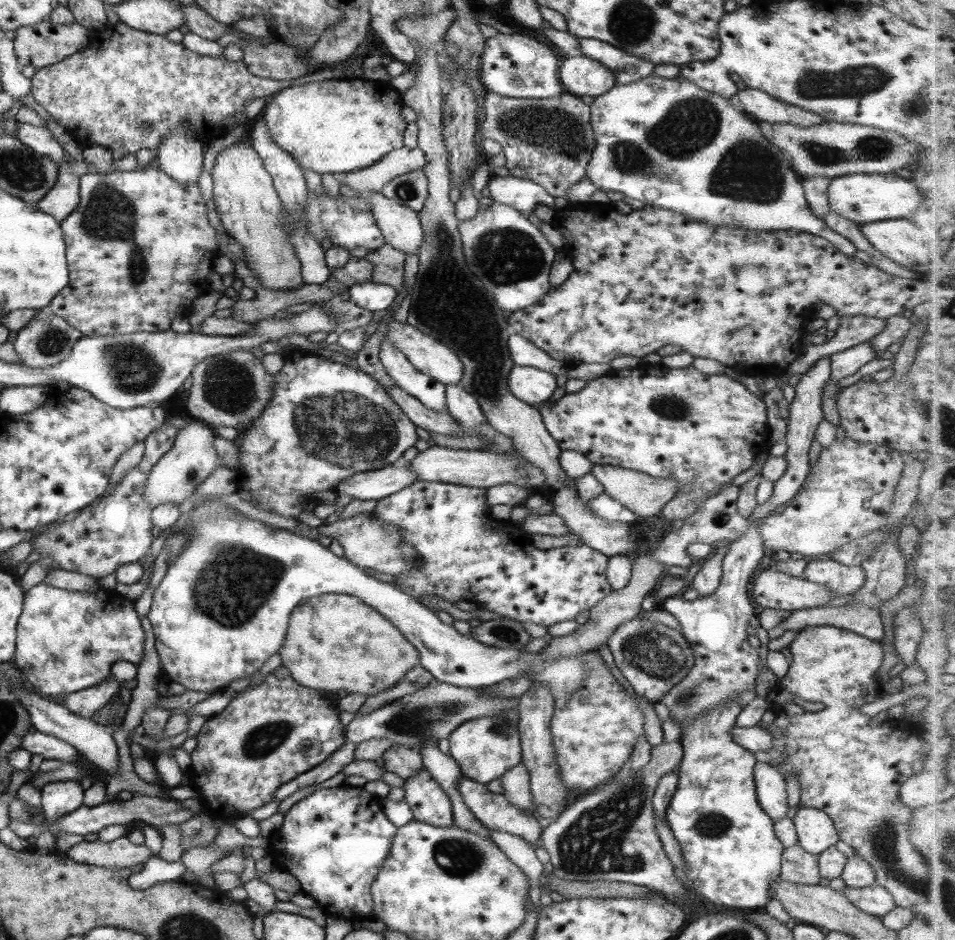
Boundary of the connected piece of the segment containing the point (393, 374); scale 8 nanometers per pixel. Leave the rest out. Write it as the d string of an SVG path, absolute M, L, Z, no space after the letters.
M389 341L379 346L379 360L394 386L418 400L427 410L448 412L445 386L415 370L411 363Z

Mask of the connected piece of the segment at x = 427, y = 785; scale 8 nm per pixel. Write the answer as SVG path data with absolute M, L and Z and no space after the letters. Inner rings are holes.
M421 768L403 781L403 801L409 806L412 818L431 826L451 826L451 802L428 770Z

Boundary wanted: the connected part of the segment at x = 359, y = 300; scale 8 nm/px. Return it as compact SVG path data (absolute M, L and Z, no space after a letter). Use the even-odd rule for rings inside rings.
M371 281L352 284L348 286L346 291L349 294L349 301L372 313L375 310L386 310L396 296L395 291L390 286Z

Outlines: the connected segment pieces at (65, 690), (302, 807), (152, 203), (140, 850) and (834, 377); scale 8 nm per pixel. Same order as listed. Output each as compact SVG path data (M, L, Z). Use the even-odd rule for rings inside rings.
M41 579L36 586L31 587L30 590L25 592L24 600L24 612L20 614L18 621L16 622L16 652L12 660L16 663L16 667L21 674L25 675L25 680L33 686L35 694L47 696L57 696L57 694L69 694L77 692L77 690L83 690L90 686L99 685L100 682L106 681L111 677L110 668L117 660L127 660L131 664L139 664L142 657L142 650L144 647L144 632L139 624L139 618L135 609L133 609L133 600L124 599L119 597L114 590L104 591L101 588L97 588L97 591L93 594L79 593L76 591L62 590L50 585L45 584Z
M341 784L335 788L315 790L309 796L297 800L283 814L281 826L268 838L266 856L271 858L273 869L287 872L297 879L300 891L313 898L326 917L349 922L374 919L370 886L389 855L397 830L385 818L381 808L382 800L361 787Z
M154 163L129 171L113 170L110 173L88 173L80 175L78 180L78 203L75 210L67 214L60 222L60 229L65 241L65 256L68 270L68 283L51 299L47 310L65 320L73 329L85 337L86 335L132 334L137 332L166 332L173 319L179 315L187 315L191 310L191 302L197 296L203 296L211 288L205 278L212 270L211 262L218 254L216 234L207 223L205 202L201 198L196 182L179 184L169 175L161 172Z
M122 837L109 843L96 840L73 844L65 856L78 864L91 864L101 868L129 868L133 864L141 866L151 857L151 852L147 846L129 843L127 838Z
M868 342L841 350L834 354L829 354L830 378L831 382L837 382L841 378L850 376L858 372L858 368L871 362L876 358L873 346Z

